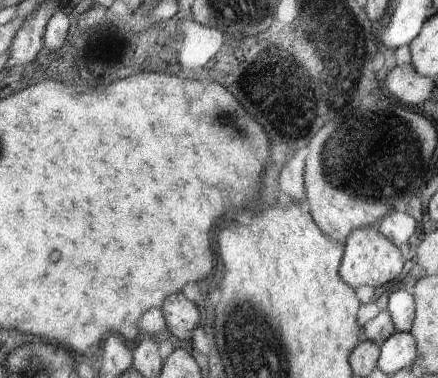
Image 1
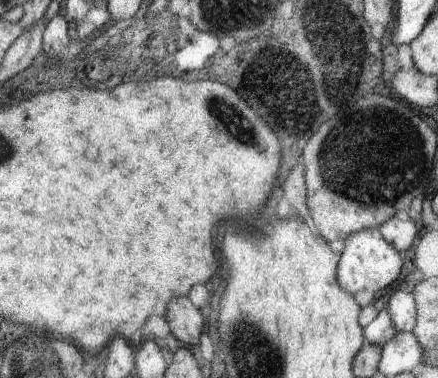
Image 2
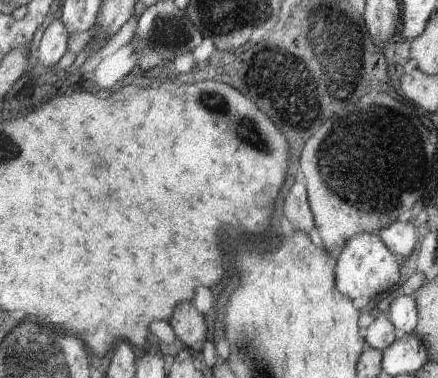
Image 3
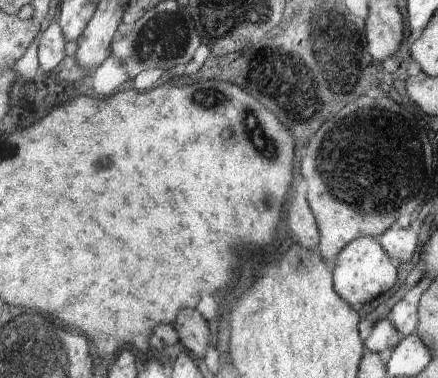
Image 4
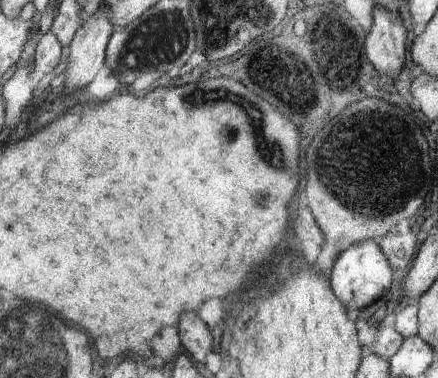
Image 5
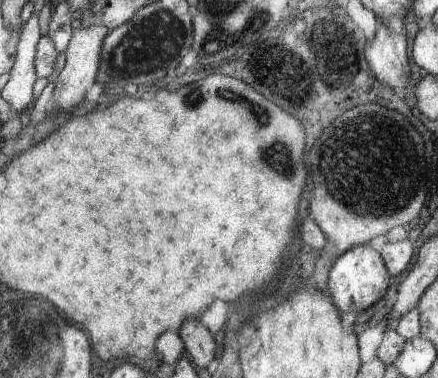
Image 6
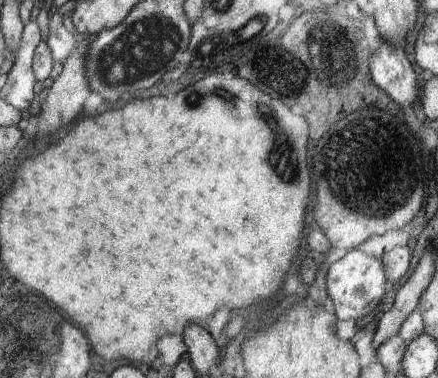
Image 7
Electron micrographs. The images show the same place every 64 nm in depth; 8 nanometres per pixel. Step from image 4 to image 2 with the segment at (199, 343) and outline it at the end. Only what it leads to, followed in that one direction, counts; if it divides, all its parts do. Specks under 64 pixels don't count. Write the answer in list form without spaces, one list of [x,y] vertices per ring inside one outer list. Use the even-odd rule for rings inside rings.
[[[173,298],[173,302],[169,302],[169,314],[165,316],[171,324],[173,336],[179,342],[193,346],[199,342],[199,336],[205,328],[205,318],[189,298]]]

